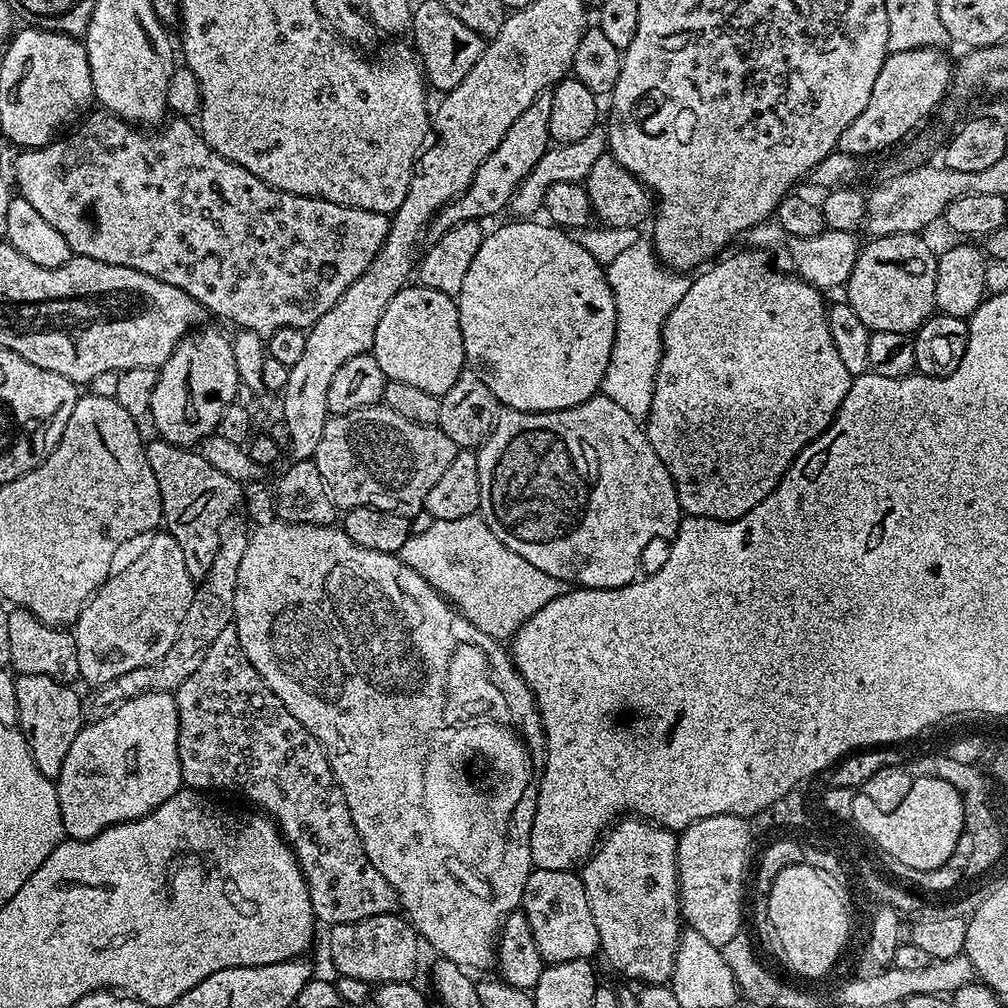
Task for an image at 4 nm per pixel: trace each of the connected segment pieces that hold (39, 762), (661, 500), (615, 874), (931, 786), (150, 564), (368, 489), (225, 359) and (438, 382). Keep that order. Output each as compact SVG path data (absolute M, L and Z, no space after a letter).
M40 674L17 675L15 682L18 730L26 738L26 746L32 751L34 766L38 766L42 774L54 778L62 770L62 762L66 759L66 750L70 750L70 742L74 742L82 727L80 696L75 692L75 687L59 684L57 680Z
M603 394L591 396L586 402L582 402L578 406L570 406L562 410L554 410L553 412L514 412L511 410L501 411L496 417L496 425L492 428L492 433L484 439L476 452L478 458L478 482L480 483L480 511L479 515L484 517L486 526L490 526L490 530L494 530L495 536L498 537L498 542L502 542L502 546L506 546L510 550L514 550L514 554L518 554L518 558L526 558L526 562L531 562L532 565L538 566L538 570L543 570L546 574L550 574L556 580L564 581L568 586L579 586L582 588L621 588L627 584L631 584L637 579L638 572L636 567L640 564L640 555L648 548L648 543L651 540L664 540L675 537L676 532L680 528L682 519L682 509L678 502L678 494L676 493L676 483L672 481L672 475L666 470L666 466L662 462L662 458L658 458L658 454L654 454L654 446L650 446L648 441L648 433L642 427L641 421L635 420L630 414L626 414L626 410L622 410L622 406L618 406L618 402L610 402L610 398Z
M621 818L604 833L597 849L588 857L582 868L582 879L586 890L586 902L590 902L590 914L594 914L594 926L598 926L600 952L618 971L632 980L644 980L645 985L668 984L675 966L676 948L679 946L682 933L682 917L680 914L680 888L676 884L676 841L677 833L639 818Z
M918 777L911 781L907 795L901 798L901 805L890 816L878 816L878 823L869 825L872 836L880 840L876 846L881 853L892 852L892 856L907 871L934 871L940 868L954 854L959 836L965 832L963 799L954 786L942 778Z
M167 530L143 532L141 536L128 541L121 551L114 554L112 571L80 611L74 625L80 680L91 686L99 686L114 682L114 678L122 674L130 674L130 670L138 670L138 666L148 668L158 662L158 658L162 658L170 646L174 646L174 638L178 638L182 618L186 618L186 610L190 606L190 598L194 598L195 589L196 584L186 570L186 558L182 558L182 546L178 546Z
M383 403L375 404L362 410L354 410L341 416L329 415L322 430L322 442L314 457L318 474L322 474L324 485L337 509L347 510L358 506L370 506L409 518L424 511L426 494L442 478L443 472L454 462L458 449L440 427L427 428L414 422L406 422L394 410L384 407Z
M197 327L181 338L167 362L160 365L150 398L147 415L152 418L152 424L156 427L155 435L170 444L177 444L180 448L199 446L213 435L220 427L222 414L226 414L230 405L237 403L236 391L241 391L242 388L231 339L227 335L224 337L218 329L208 327Z
M412 287L394 294L390 306L382 310L370 355L382 366L387 379L407 382L417 390L426 390L426 394L442 397L466 368L460 309L453 297L438 290Z

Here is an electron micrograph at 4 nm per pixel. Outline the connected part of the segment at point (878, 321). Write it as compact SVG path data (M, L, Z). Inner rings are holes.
M915 232L890 234L869 239L869 244L861 247L846 285L846 302L866 322L869 332L894 330L912 334L933 315L937 253L924 238Z

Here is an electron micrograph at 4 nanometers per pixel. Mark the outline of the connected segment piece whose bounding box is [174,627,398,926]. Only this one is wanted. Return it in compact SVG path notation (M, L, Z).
M235 627L222 630L222 634L218 634L218 638L214 638L210 650L206 650L206 658L202 658L202 662L198 665L198 670L194 670L194 674L190 674L190 678L186 678L186 682L182 682L182 686L174 695L178 710L178 758L180 759L181 781L187 787L205 794L211 794L212 791L237 792L238 795L245 796L252 803L249 805L255 806L275 822L276 827L280 829L280 835L292 847L292 853L296 855L296 861L300 863L300 873L304 875L304 881L310 890L312 912L321 925L331 926L362 922L366 918L393 914L397 911L396 891L390 886L390 882L386 882L386 878L382 878L382 874L378 874L378 870L368 861L362 838L350 818L350 806L346 806L346 794L342 794L342 786L334 778L324 748L318 742L318 738L314 738L314 734L310 734L310 730L306 730L306 726L302 726L302 722L298 722L298 718L294 718L294 714L290 714L290 710L286 710L286 706L282 706L282 702L270 690L270 686L266 686L266 682L262 682L258 670L254 670L250 658L246 658L246 650L242 650L242 642L238 642Z

